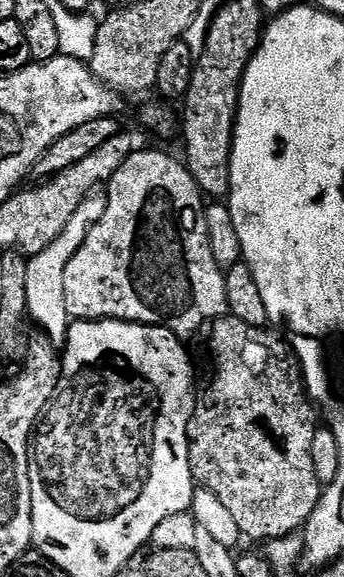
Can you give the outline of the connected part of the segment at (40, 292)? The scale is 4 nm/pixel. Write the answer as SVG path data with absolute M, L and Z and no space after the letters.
M101 194L88 196L79 206L79 210L75 210L75 214L71 214L71 222L67 222L63 234L59 234L59 238L55 238L55 242L51 242L51 246L47 246L47 250L43 250L38 256L29 260L29 269L27 270L29 316L41 323L40 331L57 346L64 345L71 323L71 318L65 313L65 299L63 298L63 274L67 270L67 262L71 262L71 258L75 258L79 246L83 246L87 234L97 225L99 218L103 218L104 213L105 196Z

